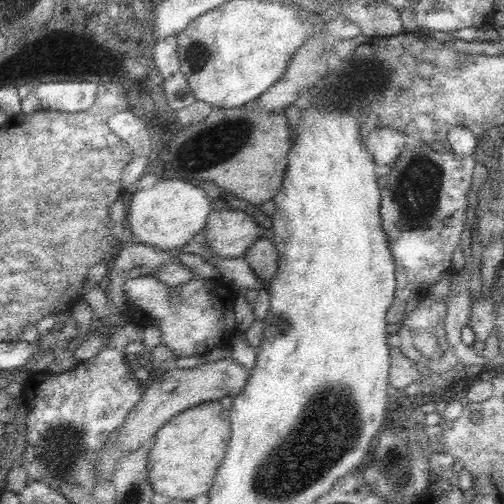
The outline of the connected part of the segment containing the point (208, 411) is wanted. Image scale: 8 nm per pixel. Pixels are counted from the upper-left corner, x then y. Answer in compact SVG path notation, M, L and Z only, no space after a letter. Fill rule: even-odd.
M209 401L202 405L194 406L179 412L176 416L173 416L170 419L170 422L166 422L166 424L158 430L158 434L155 434L156 440L154 440L154 446L151 446L150 450L147 452L148 478L158 498L158 494L166 494L166 496L170 496L170 498L162 498L163 500L174 500L179 502L194 501L198 494L206 494L206 492L210 490L210 486L212 486L212 482L214 482L214 474L216 474L218 467L222 464L222 460L224 460L226 446L228 446L228 440L230 440L230 420L228 420L228 418L229 411L226 411L222 407L220 401Z

